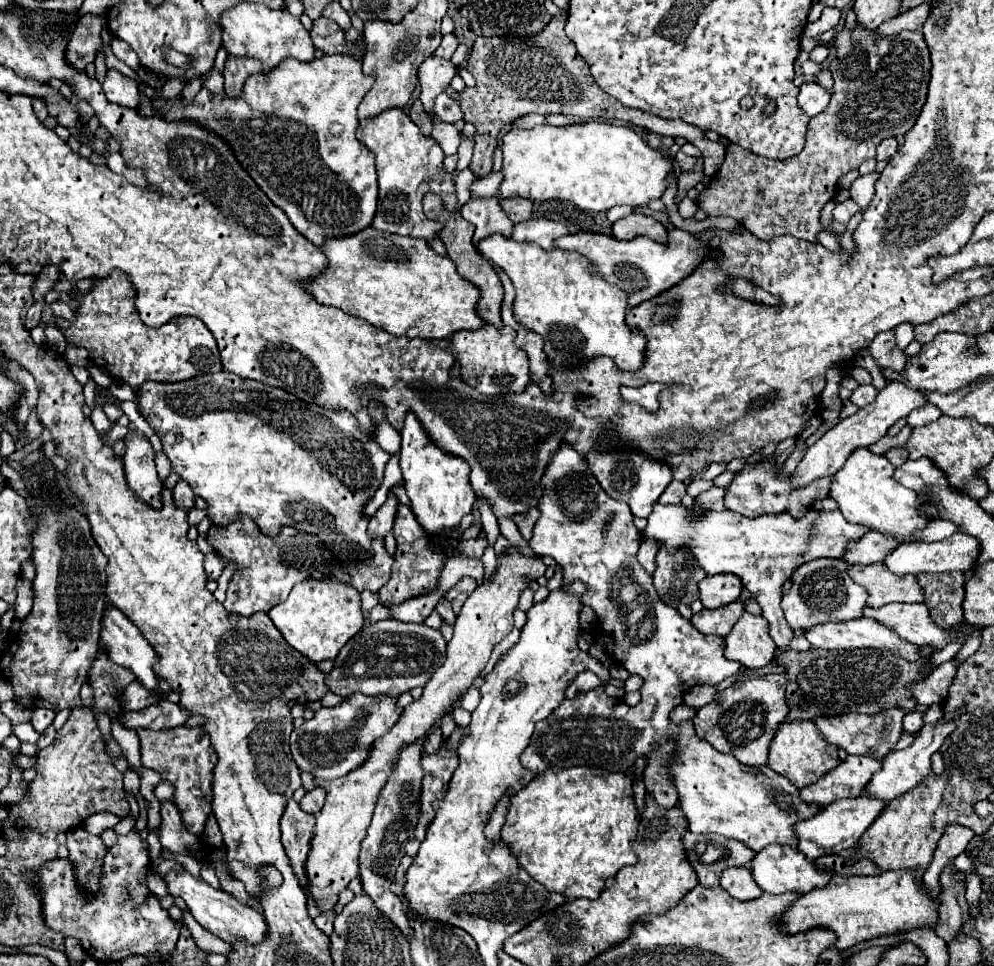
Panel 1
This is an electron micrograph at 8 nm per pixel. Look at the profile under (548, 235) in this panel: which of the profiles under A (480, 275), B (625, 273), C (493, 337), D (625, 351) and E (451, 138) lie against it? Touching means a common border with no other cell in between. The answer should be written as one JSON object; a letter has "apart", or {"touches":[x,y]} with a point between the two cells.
{"A":"apart","B":{"touches":[559,237]},"C":"apart","D":{"touches":[533,243]},"E":"apart"}

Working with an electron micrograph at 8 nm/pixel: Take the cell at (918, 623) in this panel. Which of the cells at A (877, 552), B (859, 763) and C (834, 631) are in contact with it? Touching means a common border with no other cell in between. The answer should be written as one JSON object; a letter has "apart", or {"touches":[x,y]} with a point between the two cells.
{"A":"apart","B":"apart","C":{"touches":[892,630]}}

